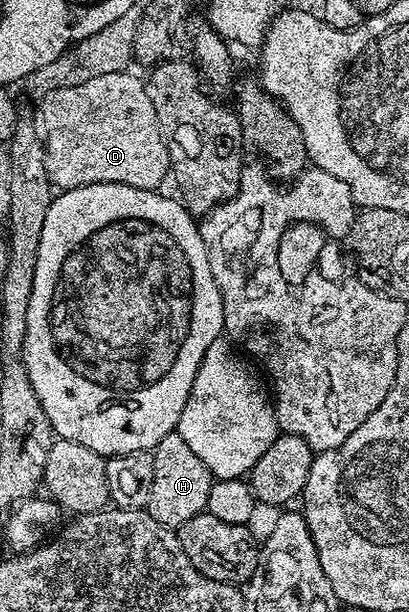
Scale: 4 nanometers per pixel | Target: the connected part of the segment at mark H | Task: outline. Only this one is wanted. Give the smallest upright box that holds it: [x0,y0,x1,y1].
[146,431,214,529]

